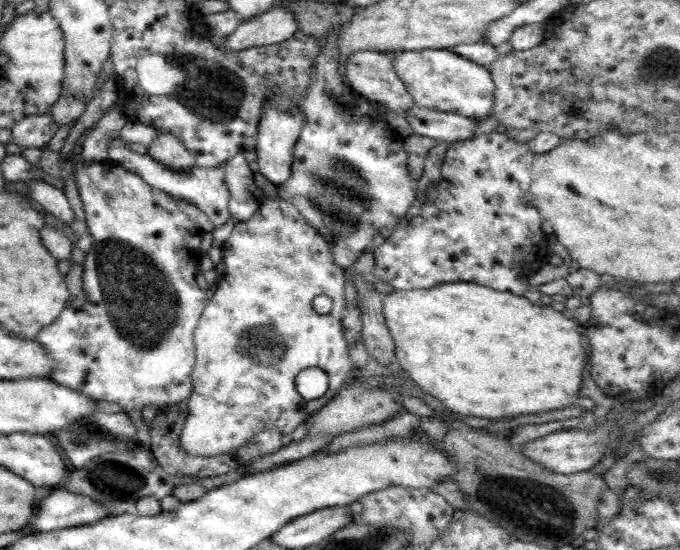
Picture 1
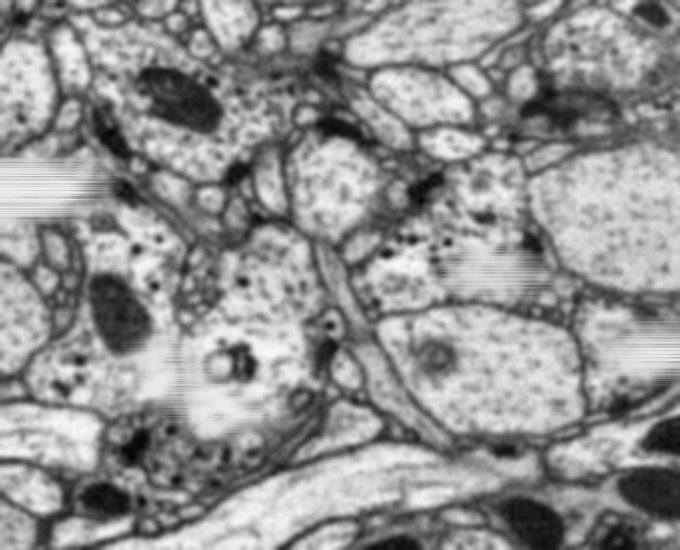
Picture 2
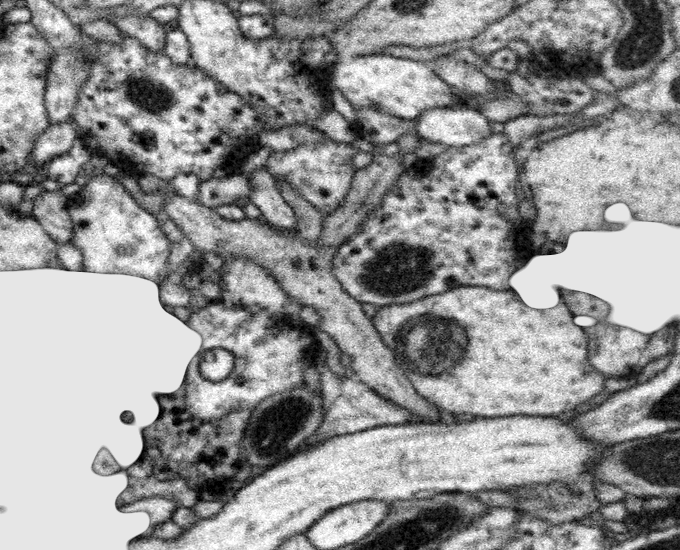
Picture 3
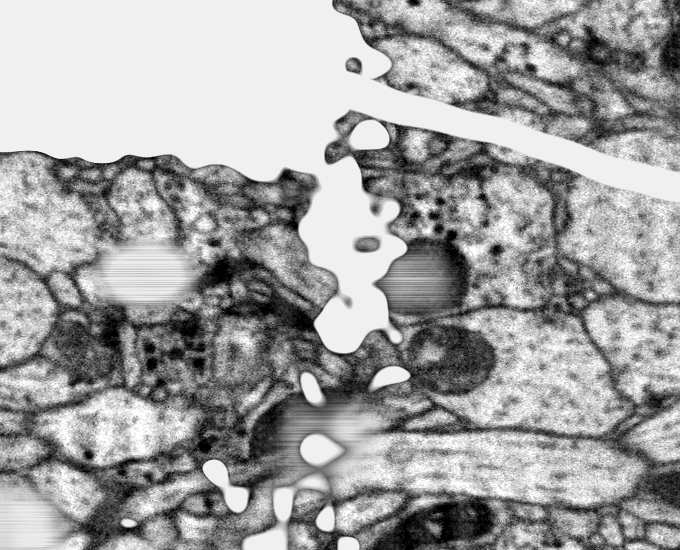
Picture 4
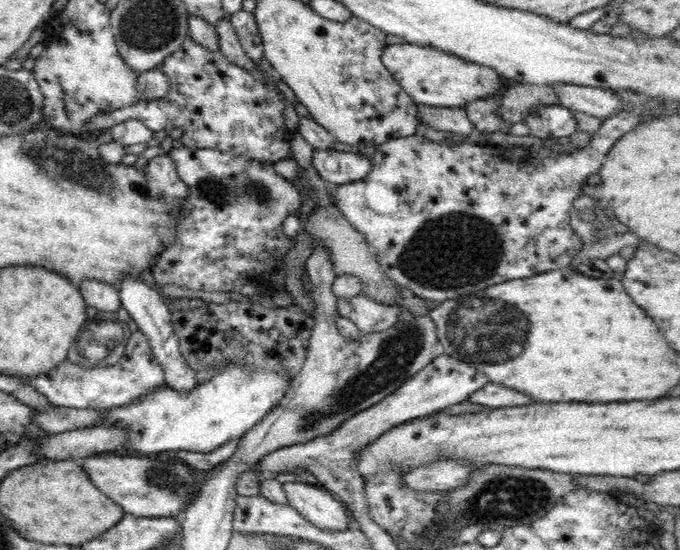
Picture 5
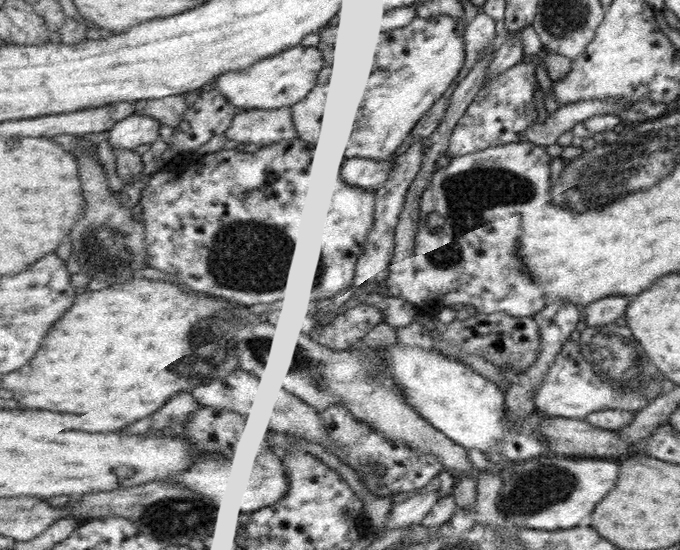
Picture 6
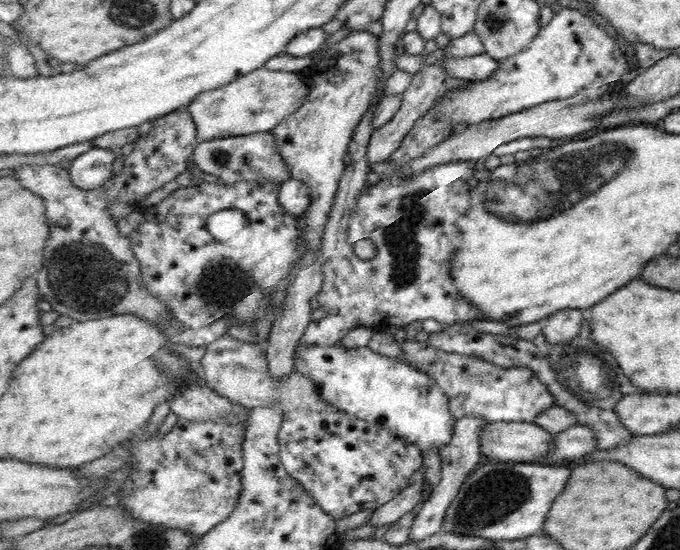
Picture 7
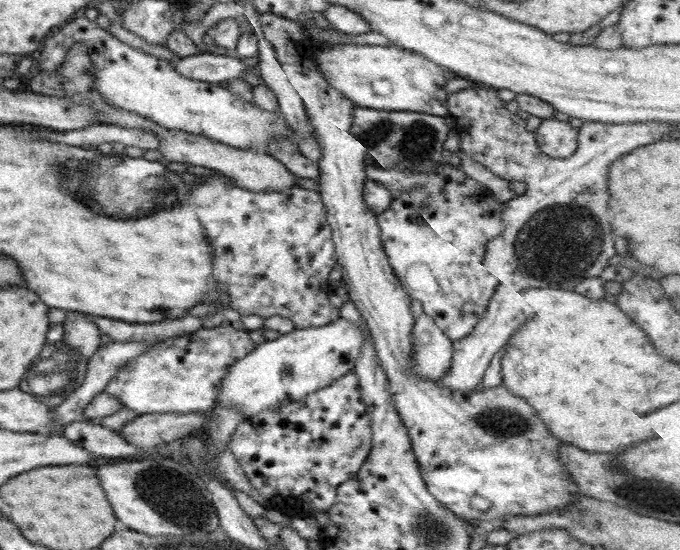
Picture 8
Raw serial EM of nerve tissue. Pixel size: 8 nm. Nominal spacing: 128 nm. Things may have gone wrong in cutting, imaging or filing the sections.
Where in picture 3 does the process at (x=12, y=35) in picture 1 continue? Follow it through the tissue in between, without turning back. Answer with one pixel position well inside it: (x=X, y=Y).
(x=4, y=103)

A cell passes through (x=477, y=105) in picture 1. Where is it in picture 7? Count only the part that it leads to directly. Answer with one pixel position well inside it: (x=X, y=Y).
(x=257, y=103)

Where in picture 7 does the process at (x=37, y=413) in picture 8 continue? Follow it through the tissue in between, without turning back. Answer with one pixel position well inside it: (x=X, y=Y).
(x=651, y=414)

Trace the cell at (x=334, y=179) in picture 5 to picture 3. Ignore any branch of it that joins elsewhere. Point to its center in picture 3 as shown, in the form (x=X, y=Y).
(x=211, y=194)

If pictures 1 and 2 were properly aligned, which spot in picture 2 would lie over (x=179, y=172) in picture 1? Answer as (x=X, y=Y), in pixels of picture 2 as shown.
(x=162, y=195)

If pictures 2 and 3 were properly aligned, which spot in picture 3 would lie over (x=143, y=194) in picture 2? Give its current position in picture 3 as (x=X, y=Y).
(x=128, y=197)

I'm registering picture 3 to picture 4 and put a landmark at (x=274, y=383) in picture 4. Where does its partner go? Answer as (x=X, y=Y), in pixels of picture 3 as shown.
(x=261, y=389)

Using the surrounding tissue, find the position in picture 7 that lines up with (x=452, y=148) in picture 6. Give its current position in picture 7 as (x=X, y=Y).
(x=397, y=162)

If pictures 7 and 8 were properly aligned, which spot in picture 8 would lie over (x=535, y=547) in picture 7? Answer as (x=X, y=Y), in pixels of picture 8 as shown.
(x=118, y=541)

